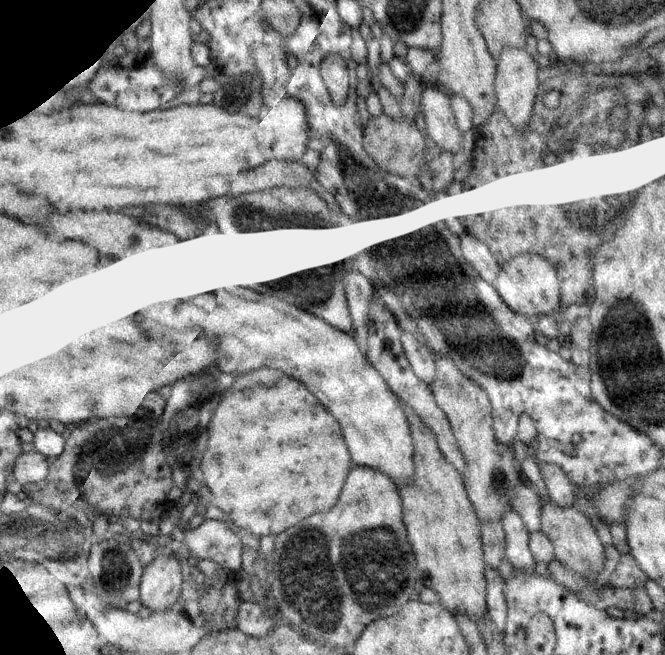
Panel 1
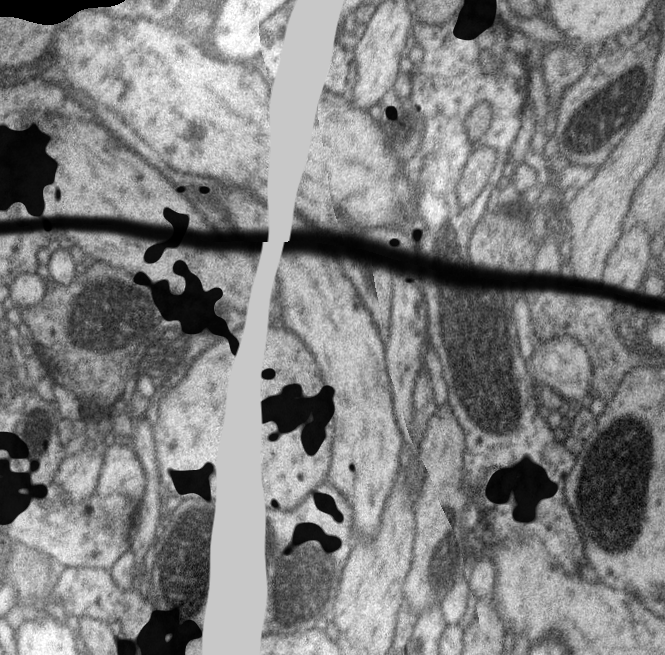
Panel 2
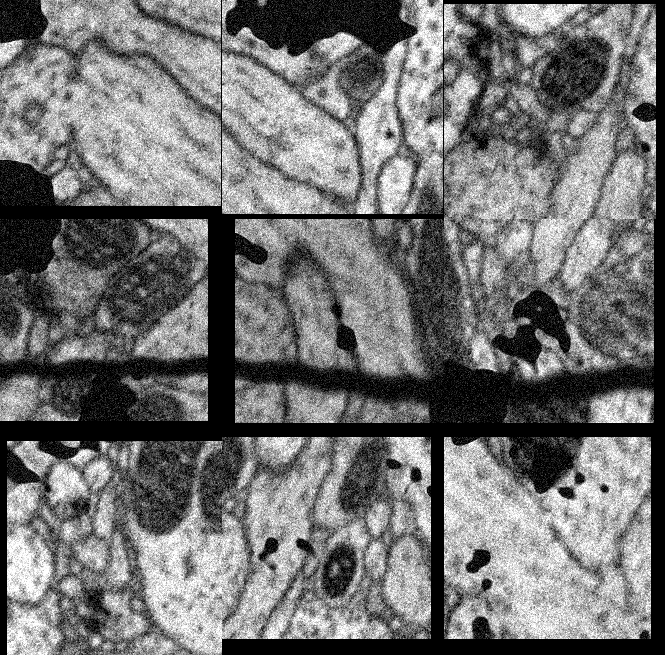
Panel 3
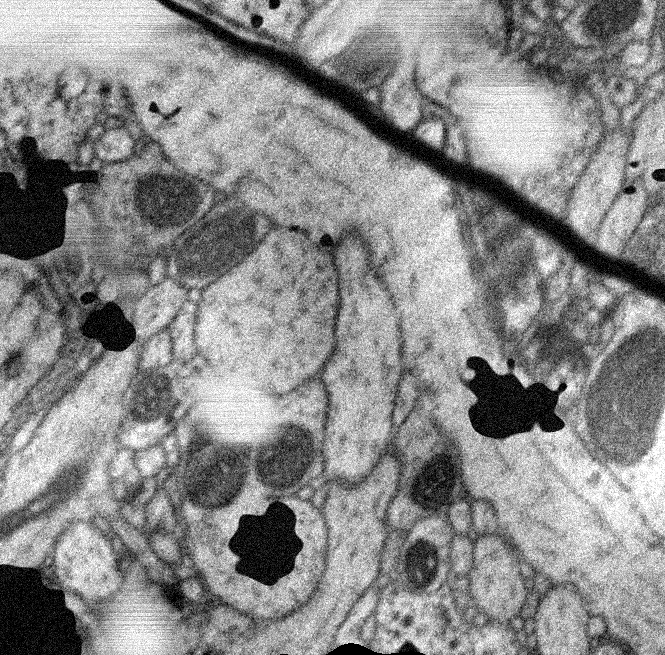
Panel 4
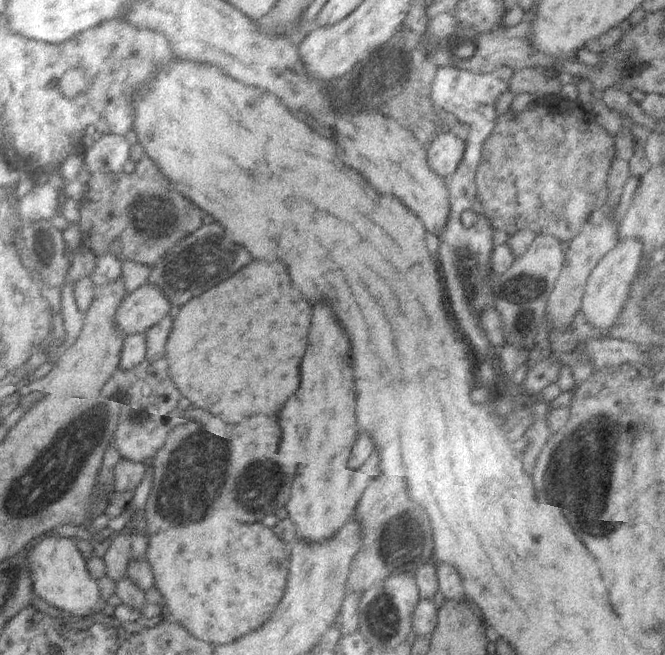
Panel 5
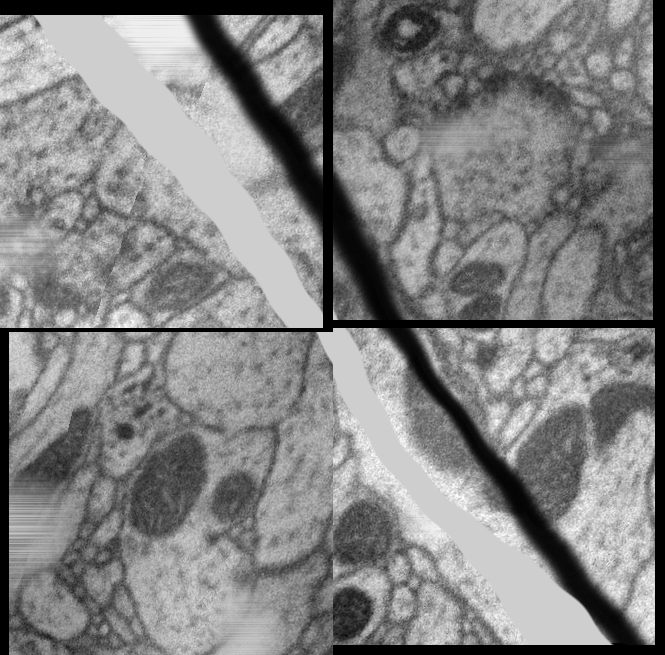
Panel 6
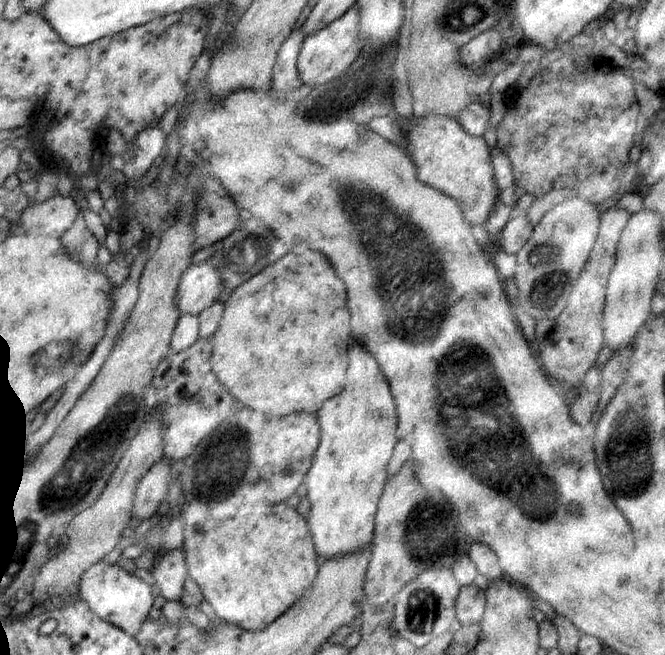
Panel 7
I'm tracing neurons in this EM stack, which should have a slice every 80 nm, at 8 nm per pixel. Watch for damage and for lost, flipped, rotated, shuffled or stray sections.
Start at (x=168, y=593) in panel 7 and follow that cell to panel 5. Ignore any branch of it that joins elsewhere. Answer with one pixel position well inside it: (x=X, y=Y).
(x=128, y=545)

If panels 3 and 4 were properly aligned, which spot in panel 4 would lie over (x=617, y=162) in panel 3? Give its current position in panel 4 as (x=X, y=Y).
(x=655, y=94)

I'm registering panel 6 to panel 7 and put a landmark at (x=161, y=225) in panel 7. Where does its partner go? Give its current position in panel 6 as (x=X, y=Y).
(x=89, y=280)

